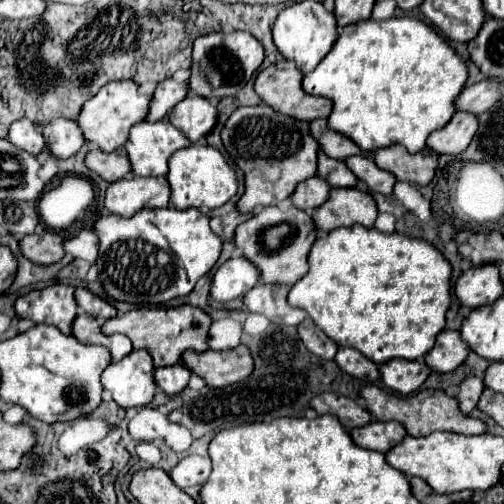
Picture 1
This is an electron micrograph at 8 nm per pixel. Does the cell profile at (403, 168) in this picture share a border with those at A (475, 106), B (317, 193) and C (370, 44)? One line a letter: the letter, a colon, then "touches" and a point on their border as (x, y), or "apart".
A: apart
B: apart
C: touches (401, 146)

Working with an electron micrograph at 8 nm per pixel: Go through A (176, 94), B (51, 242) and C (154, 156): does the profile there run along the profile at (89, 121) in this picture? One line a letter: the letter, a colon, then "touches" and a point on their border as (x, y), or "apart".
A: touches (148, 108)
B: apart
C: touches (129, 131)

